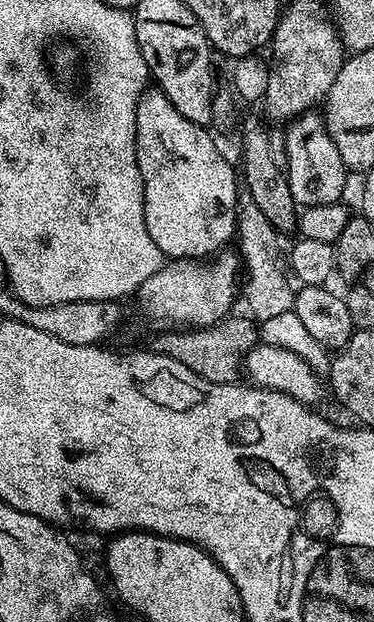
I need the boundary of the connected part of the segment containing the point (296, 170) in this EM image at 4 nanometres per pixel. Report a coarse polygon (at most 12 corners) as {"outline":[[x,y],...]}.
{"outline":[[323,115],[286,130],[284,173],[299,207],[343,201],[348,171]]}

